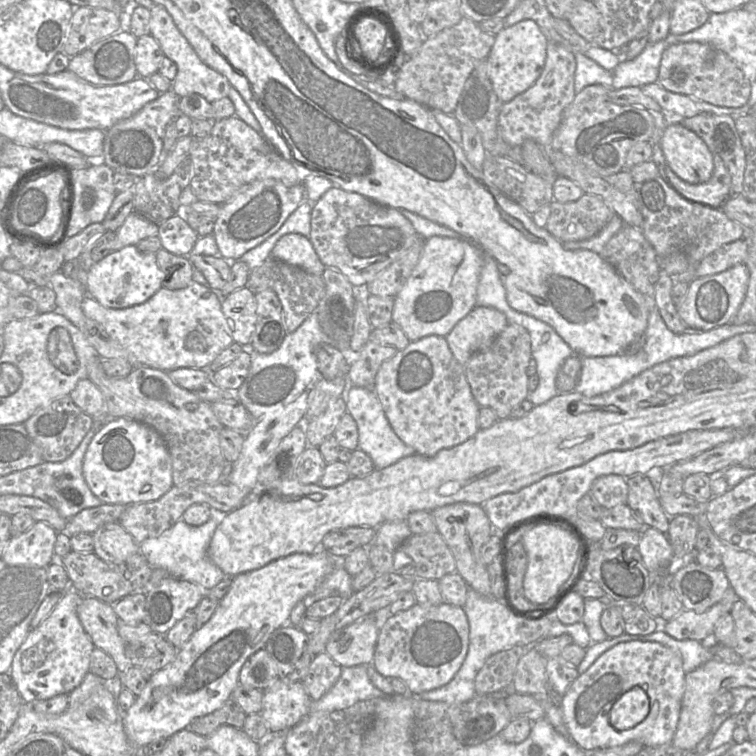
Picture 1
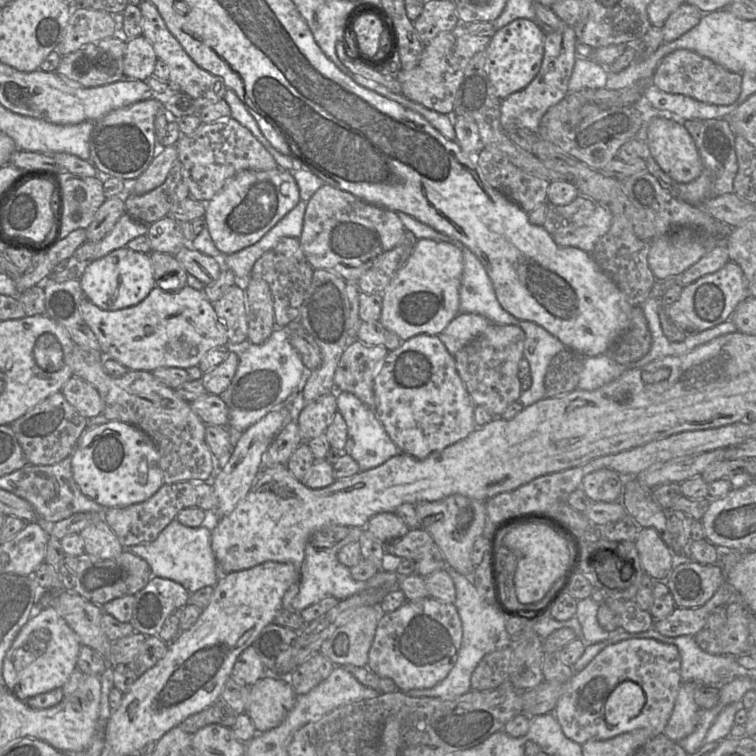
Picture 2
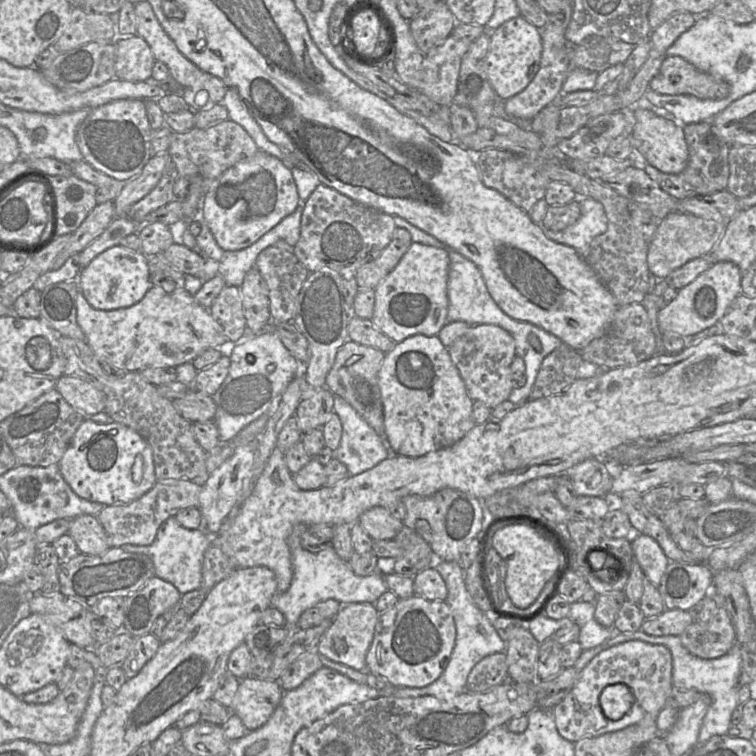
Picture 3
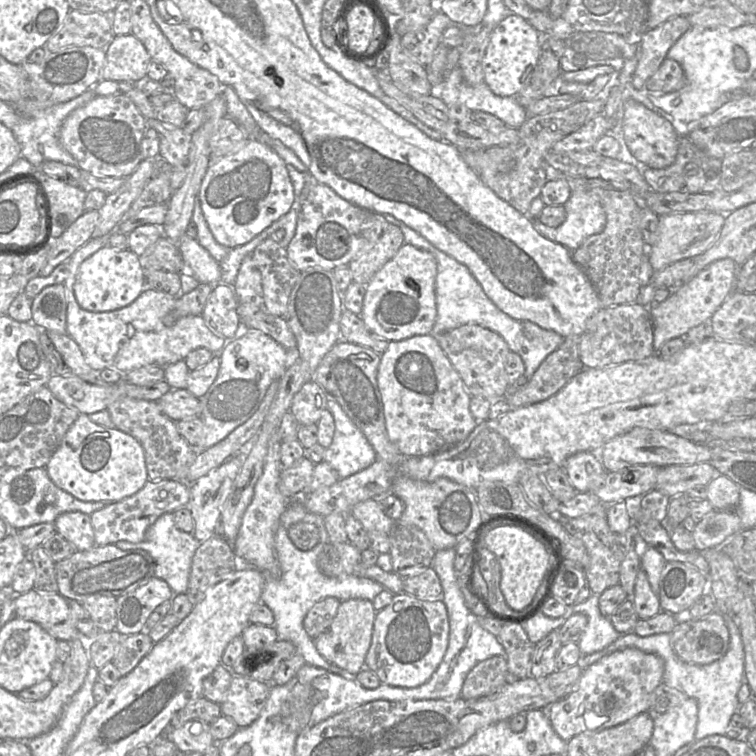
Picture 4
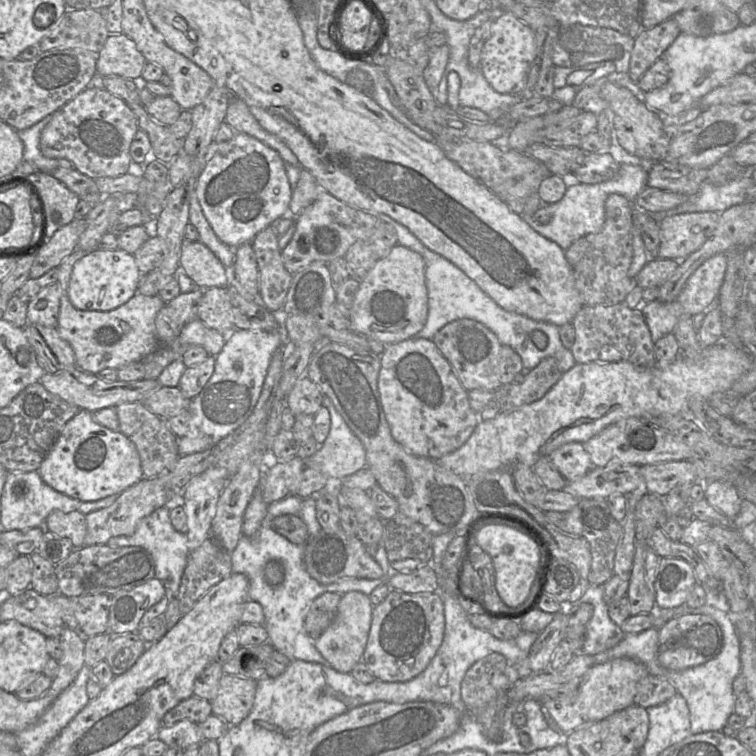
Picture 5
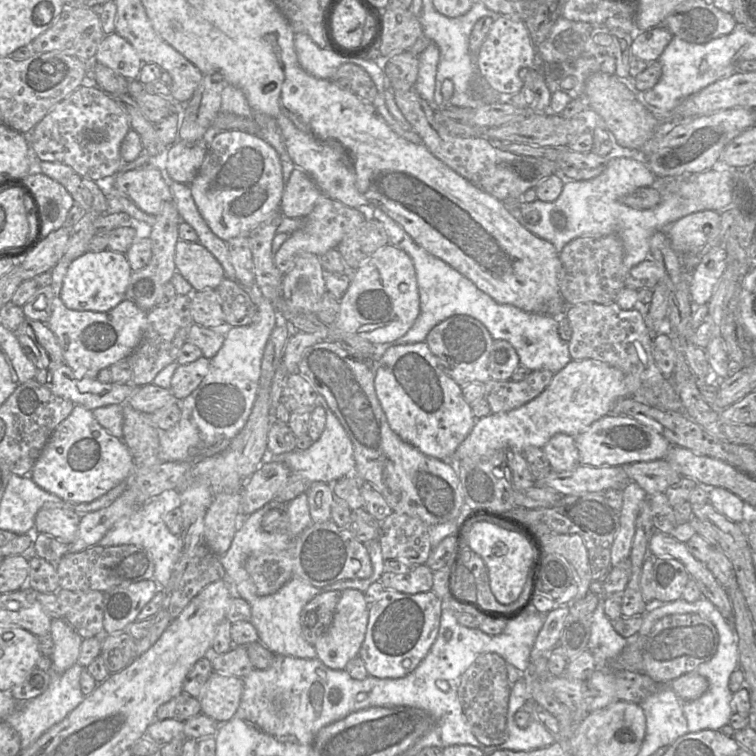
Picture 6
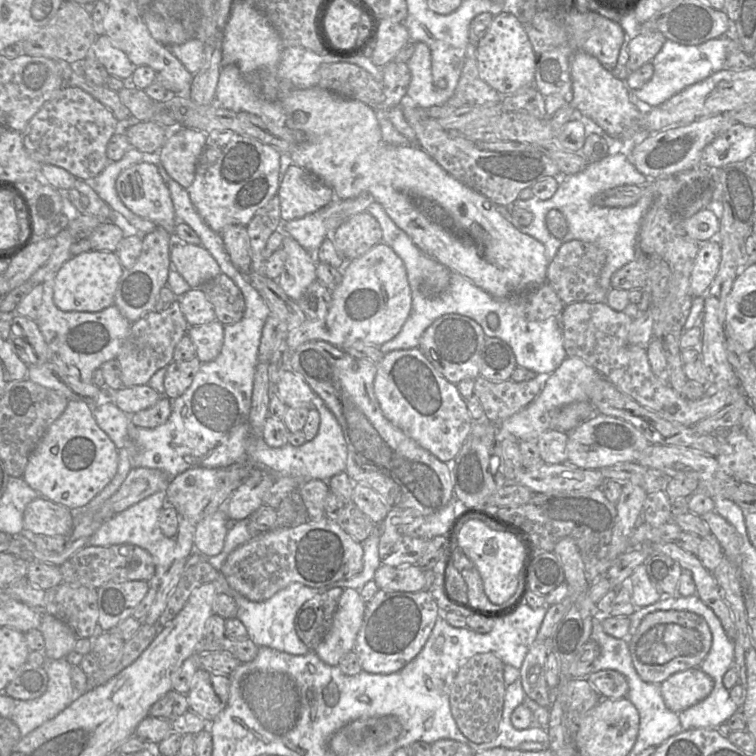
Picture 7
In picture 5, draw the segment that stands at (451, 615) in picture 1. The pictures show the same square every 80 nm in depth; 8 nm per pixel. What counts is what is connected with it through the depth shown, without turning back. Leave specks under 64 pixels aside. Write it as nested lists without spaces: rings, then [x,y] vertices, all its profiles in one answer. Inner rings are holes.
[[[392,590],[372,611],[372,621],[362,661],[377,680],[405,682],[423,672],[444,638],[444,603],[440,592],[409,594]]]

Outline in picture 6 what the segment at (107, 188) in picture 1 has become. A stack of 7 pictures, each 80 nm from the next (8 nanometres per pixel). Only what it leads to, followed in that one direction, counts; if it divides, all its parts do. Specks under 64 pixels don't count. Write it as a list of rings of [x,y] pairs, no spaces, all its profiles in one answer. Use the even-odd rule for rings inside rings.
[[[42,173],[29,174],[19,182],[35,204],[39,220],[39,238],[43,239],[62,227],[75,203],[65,187]]]

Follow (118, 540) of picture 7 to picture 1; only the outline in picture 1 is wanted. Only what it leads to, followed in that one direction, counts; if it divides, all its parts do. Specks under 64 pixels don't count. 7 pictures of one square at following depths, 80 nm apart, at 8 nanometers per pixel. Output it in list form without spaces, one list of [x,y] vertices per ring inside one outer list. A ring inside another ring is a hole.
[[[221,513],[221,519],[209,519],[209,521],[201,526],[191,526],[180,519],[174,524],[174,526],[163,532],[159,537],[150,538],[141,542],[139,545],[139,553],[145,557],[151,567],[163,569],[169,576],[198,584],[205,589],[211,589],[221,581],[228,578],[227,575],[217,565],[215,565],[208,556],[208,548],[215,529],[221,522],[222,518],[228,514],[229,513]]]

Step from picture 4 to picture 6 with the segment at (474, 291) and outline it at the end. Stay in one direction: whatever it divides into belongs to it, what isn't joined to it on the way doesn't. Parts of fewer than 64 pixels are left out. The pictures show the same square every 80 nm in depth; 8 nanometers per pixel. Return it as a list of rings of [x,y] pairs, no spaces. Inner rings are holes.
[[[373,208],[368,212],[371,218],[383,224],[389,244],[405,251],[412,259],[419,290],[420,312],[416,321],[405,335],[394,342],[389,342],[388,348],[393,345],[424,342],[428,333],[442,321],[452,316],[465,315],[480,321],[494,340],[510,343],[519,357],[520,365],[530,371],[549,370],[555,374],[572,360],[568,343],[562,341],[558,335],[558,318],[528,313],[515,306],[495,302],[469,279],[419,246],[396,221],[381,209]]]

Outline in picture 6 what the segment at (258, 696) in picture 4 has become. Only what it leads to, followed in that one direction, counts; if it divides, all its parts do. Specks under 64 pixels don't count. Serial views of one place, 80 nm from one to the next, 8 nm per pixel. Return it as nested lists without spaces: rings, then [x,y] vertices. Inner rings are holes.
[[[214,671],[197,697],[202,714],[218,724],[229,721],[240,705],[243,689],[242,678]]]

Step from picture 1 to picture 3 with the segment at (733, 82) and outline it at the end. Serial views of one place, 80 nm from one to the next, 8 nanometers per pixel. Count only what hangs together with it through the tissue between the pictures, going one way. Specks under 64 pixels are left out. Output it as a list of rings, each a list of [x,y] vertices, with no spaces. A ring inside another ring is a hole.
[[[667,56],[649,89],[665,95],[692,95],[700,99],[720,100],[730,93],[723,79],[703,72],[681,56]]]

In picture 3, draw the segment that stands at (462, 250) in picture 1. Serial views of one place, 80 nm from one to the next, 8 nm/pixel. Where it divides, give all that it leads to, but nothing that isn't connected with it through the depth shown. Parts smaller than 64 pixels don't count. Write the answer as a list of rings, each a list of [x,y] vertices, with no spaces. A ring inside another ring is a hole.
[[[412,242],[395,268],[374,289],[375,305],[371,320],[395,343],[416,334],[437,335],[448,323],[449,249]]]

